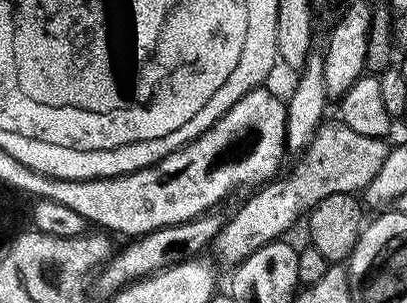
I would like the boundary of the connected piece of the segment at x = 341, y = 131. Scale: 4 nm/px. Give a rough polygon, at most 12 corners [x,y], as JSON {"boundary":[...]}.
{"boundary":[[322,121],[286,178],[230,213],[226,268],[284,239],[319,200],[356,195],[391,149]]}

